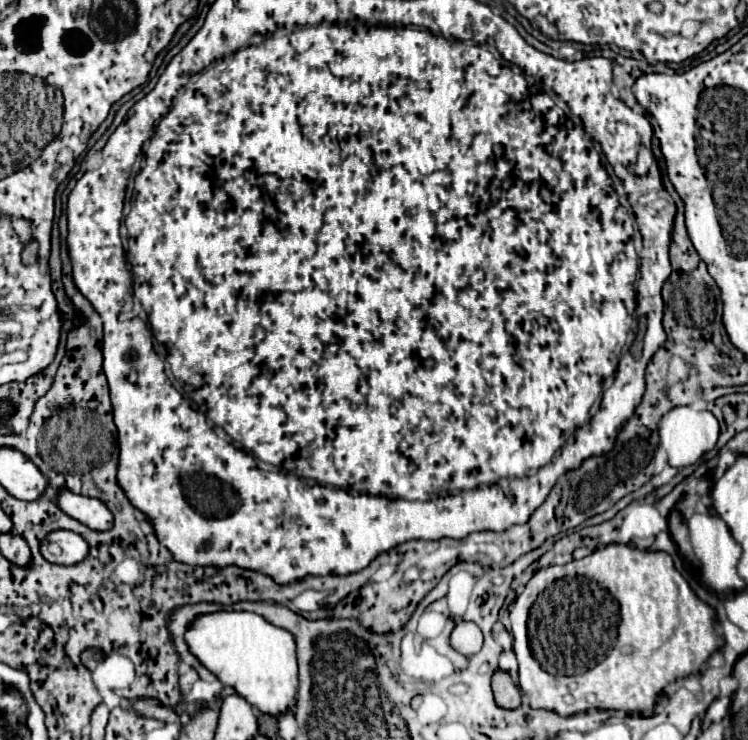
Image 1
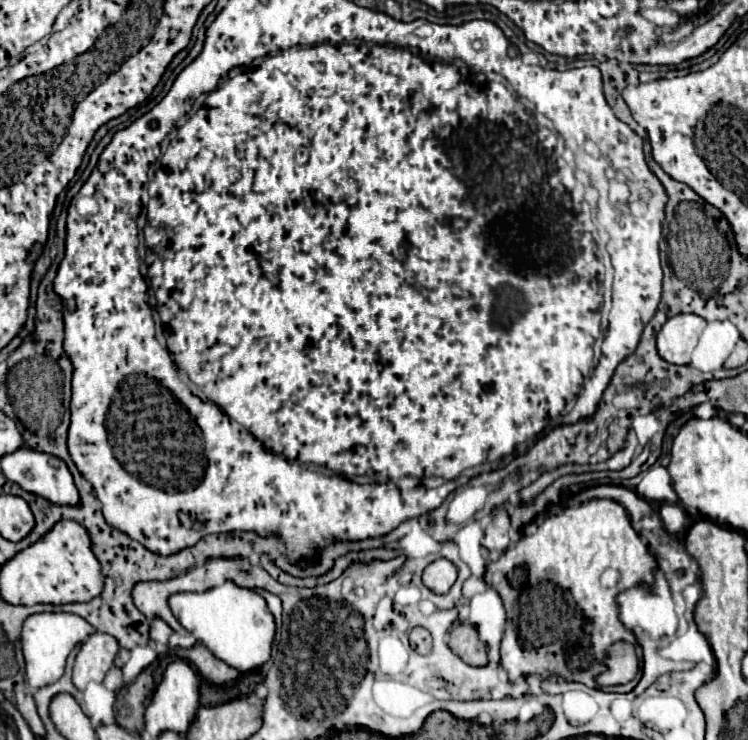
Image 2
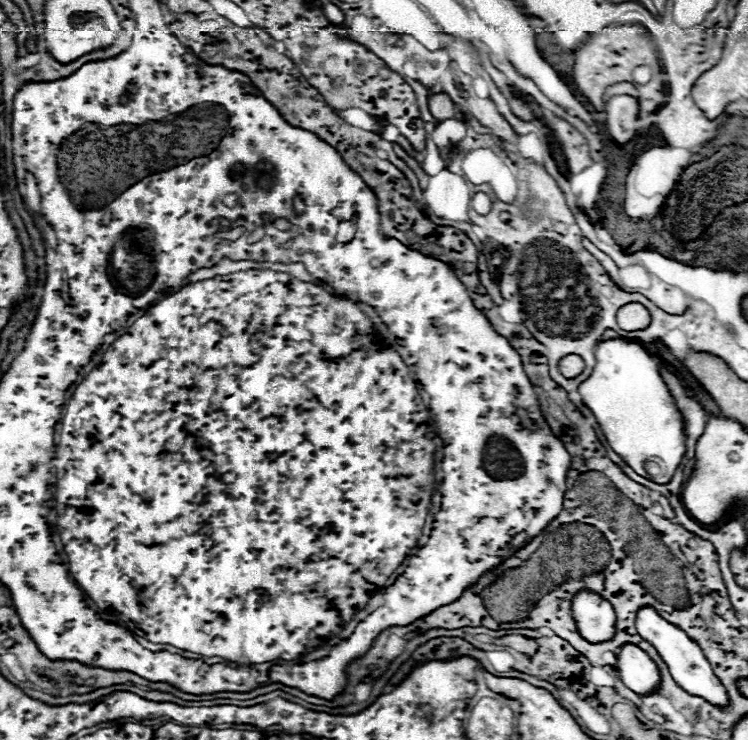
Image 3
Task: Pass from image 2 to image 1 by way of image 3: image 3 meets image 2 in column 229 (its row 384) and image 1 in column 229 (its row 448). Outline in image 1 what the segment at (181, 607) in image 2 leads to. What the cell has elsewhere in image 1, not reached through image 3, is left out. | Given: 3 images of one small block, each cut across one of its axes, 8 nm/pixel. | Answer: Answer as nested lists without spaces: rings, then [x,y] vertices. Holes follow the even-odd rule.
[[[216,612],[204,618],[196,618],[196,626],[186,632],[186,644],[190,652],[206,666],[222,684],[232,686],[244,696],[254,708],[264,714],[278,716],[290,708],[298,690],[298,668],[296,668],[296,646],[288,630],[266,622],[262,616],[252,612]]]

